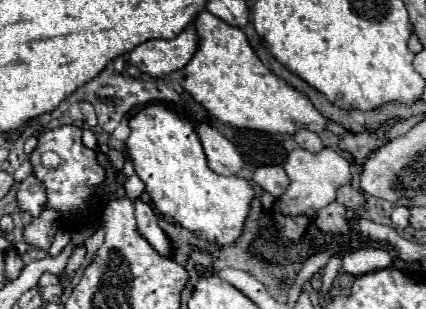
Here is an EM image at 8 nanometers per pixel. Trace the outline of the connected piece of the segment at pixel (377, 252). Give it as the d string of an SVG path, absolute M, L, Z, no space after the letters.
M359 248L343 256L343 272L349 272L353 276L361 276L367 272L389 268L393 262L393 256L385 248Z

